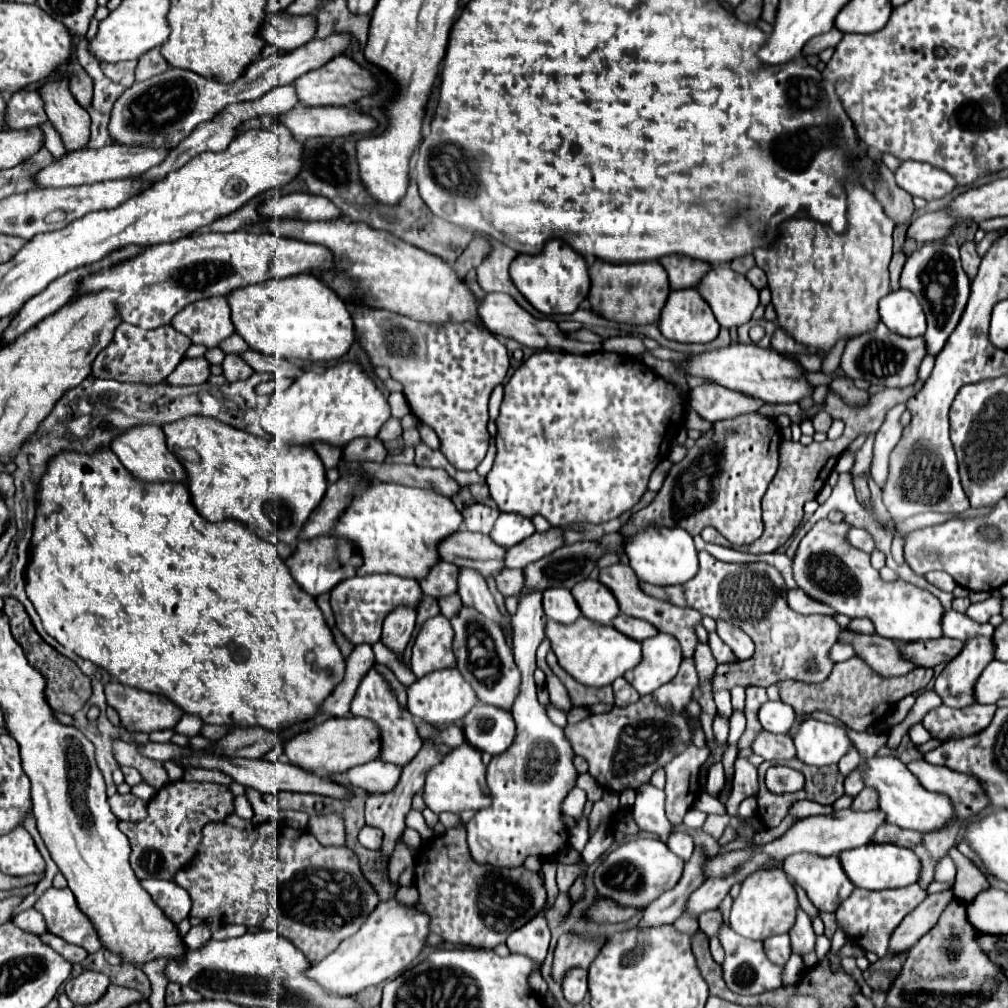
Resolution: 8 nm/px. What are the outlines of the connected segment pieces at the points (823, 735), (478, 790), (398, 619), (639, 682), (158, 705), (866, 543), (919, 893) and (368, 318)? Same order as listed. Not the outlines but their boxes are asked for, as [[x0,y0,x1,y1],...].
[[795,719,851,767],[423,743,491,815],[381,607,415,655],[623,633,683,695],[107,683,183,733],[845,529,873,553],[837,885,925,957],[351,305,509,471]]

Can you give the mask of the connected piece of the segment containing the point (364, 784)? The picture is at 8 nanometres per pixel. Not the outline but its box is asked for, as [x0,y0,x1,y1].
[347,759,401,795]

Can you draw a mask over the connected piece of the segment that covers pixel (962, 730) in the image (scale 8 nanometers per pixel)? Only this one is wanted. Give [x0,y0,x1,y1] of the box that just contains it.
[921,703,997,741]

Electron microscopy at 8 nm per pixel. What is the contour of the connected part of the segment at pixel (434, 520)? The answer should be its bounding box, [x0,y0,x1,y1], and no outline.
[335,483,463,581]

